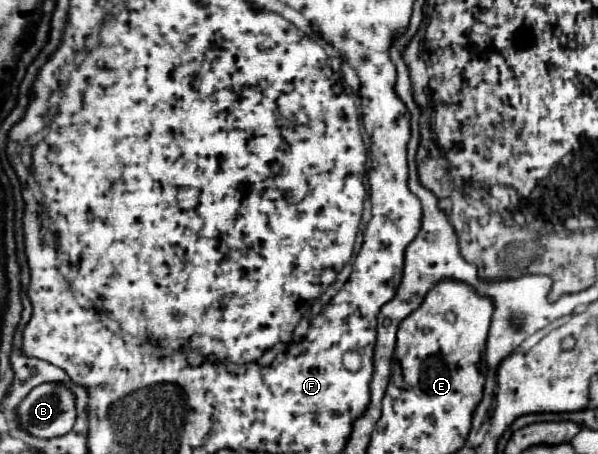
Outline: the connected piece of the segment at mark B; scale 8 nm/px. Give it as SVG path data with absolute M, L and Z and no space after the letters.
M45 382L33 388L19 406L23 428L41 438L67 434L77 418L75 396L61 382Z

